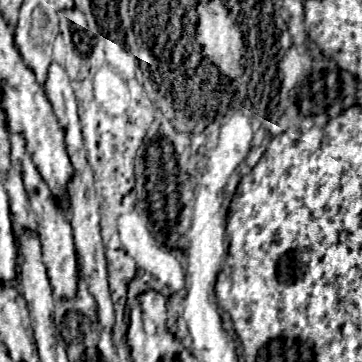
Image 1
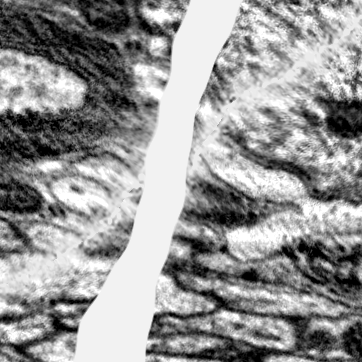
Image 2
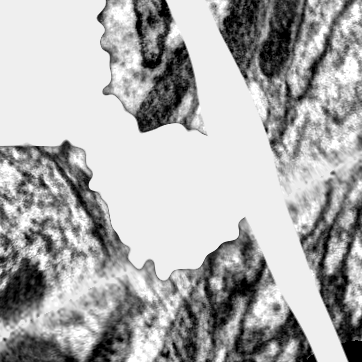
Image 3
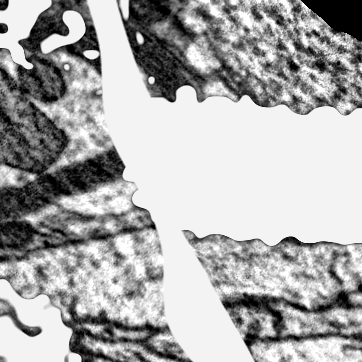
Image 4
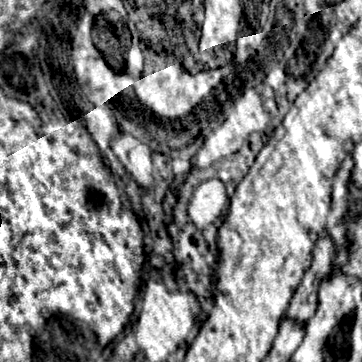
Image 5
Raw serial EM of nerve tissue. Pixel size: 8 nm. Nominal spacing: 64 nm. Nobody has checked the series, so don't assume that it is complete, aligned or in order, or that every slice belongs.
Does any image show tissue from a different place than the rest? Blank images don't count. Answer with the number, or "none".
none

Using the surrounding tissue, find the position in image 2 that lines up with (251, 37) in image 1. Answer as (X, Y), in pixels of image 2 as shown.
(21, 51)

